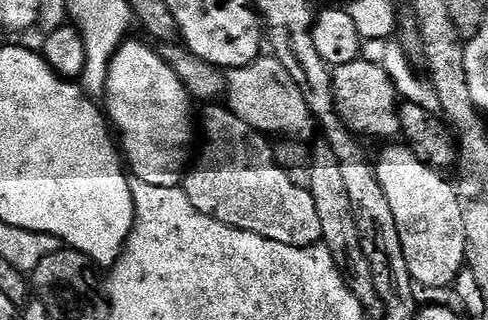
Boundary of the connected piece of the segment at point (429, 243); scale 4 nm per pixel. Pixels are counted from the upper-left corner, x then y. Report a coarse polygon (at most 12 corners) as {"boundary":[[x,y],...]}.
{"boundary":[[389,145],[377,180],[418,288],[456,284],[467,237],[456,186]]}

